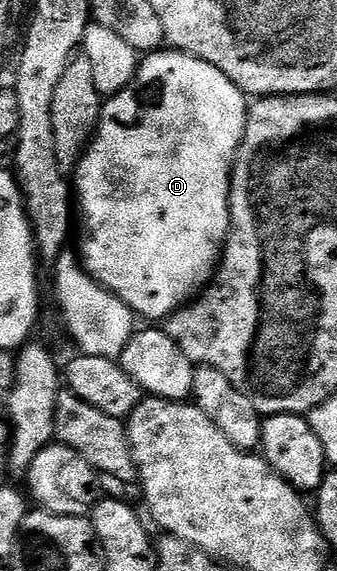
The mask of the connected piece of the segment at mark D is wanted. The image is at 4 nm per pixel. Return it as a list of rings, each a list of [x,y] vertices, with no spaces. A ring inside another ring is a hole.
[[[177,50],[151,52],[139,63],[130,87],[109,97],[102,105],[98,119],[98,131],[90,141],[89,148],[82,156],[72,176],[72,188],[76,193],[76,208],[82,211],[82,248],[80,259],[87,272],[116,298],[123,300],[139,317],[147,316],[147,321],[162,322],[176,309],[190,303],[211,280],[218,270],[224,255],[226,236],[230,232],[230,173],[234,170],[234,160],[238,147],[242,144],[246,129],[247,97],[216,66],[200,58]]]

